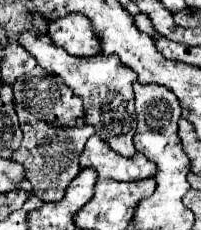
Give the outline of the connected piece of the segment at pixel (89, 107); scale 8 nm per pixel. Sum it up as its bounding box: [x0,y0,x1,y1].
[19,30,137,156]

